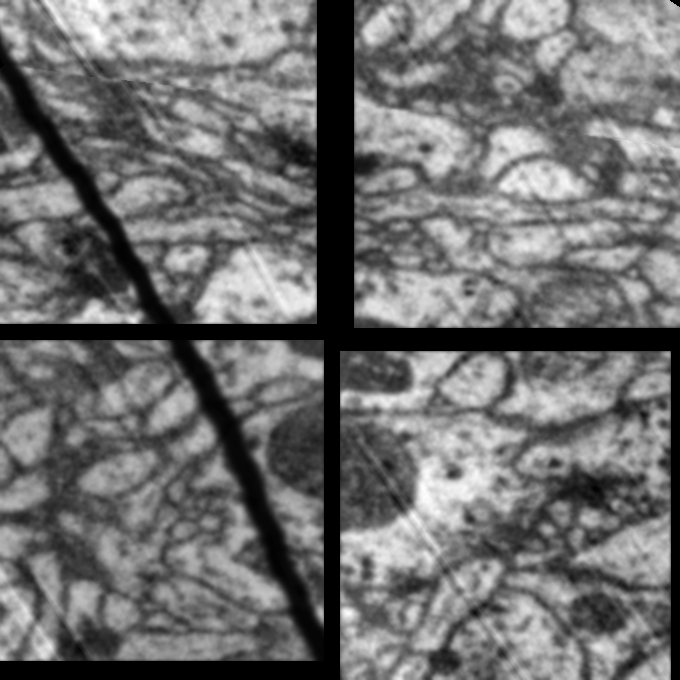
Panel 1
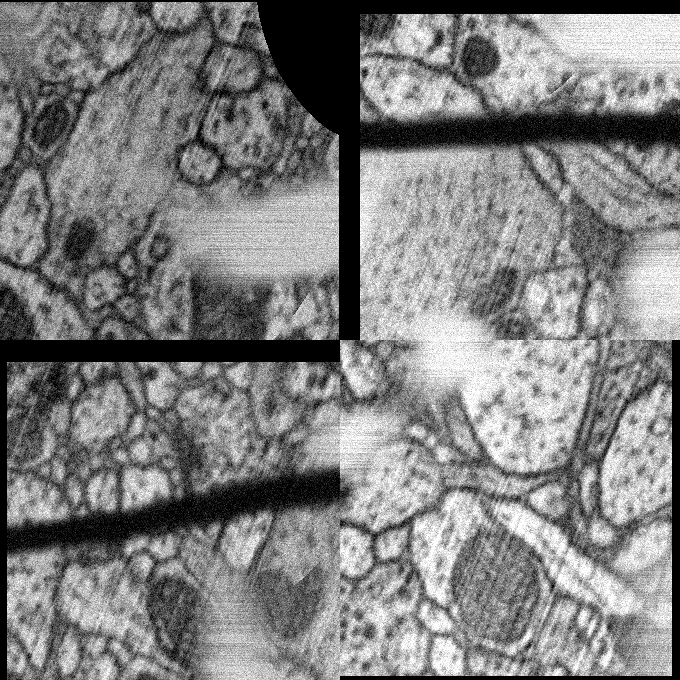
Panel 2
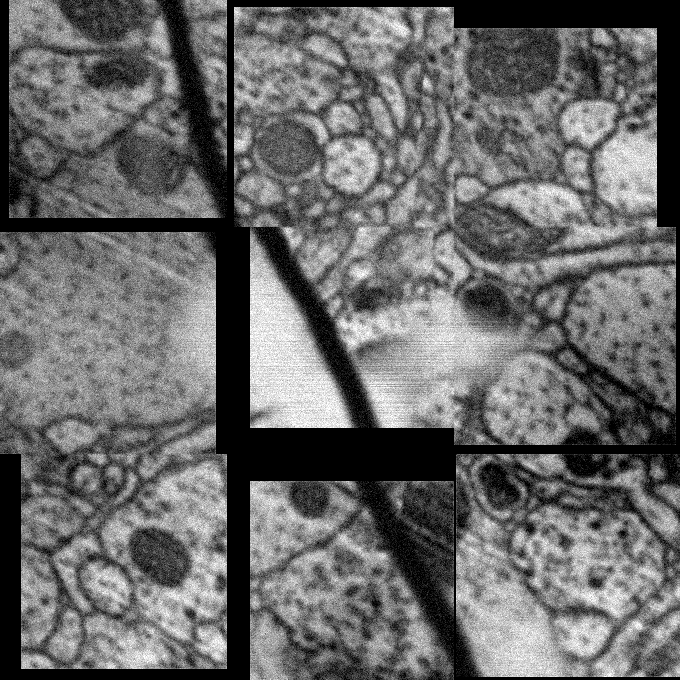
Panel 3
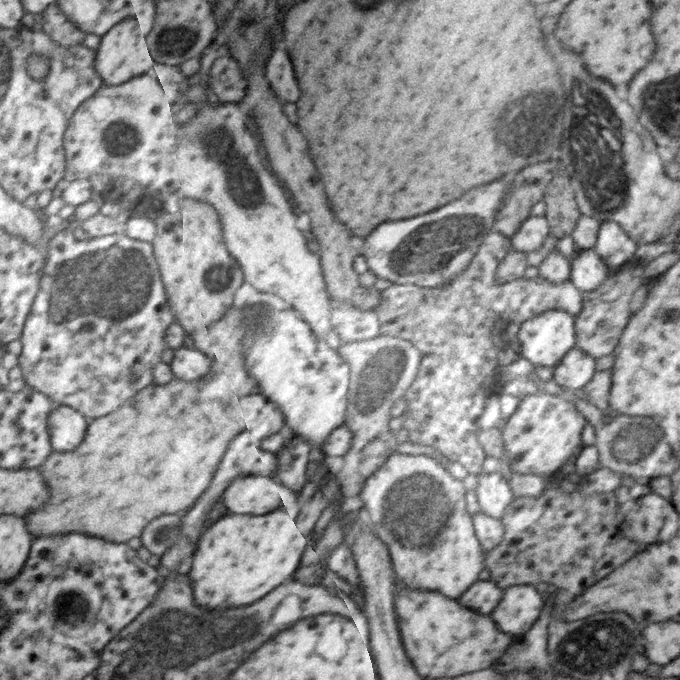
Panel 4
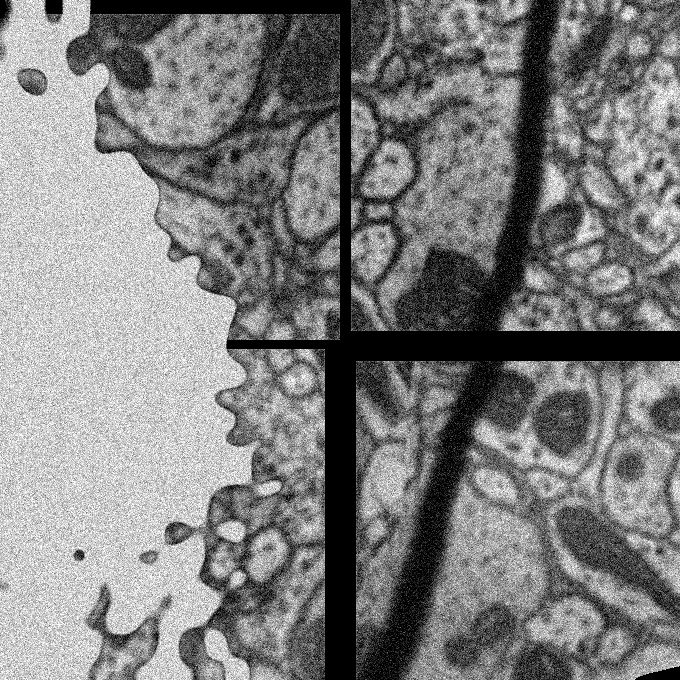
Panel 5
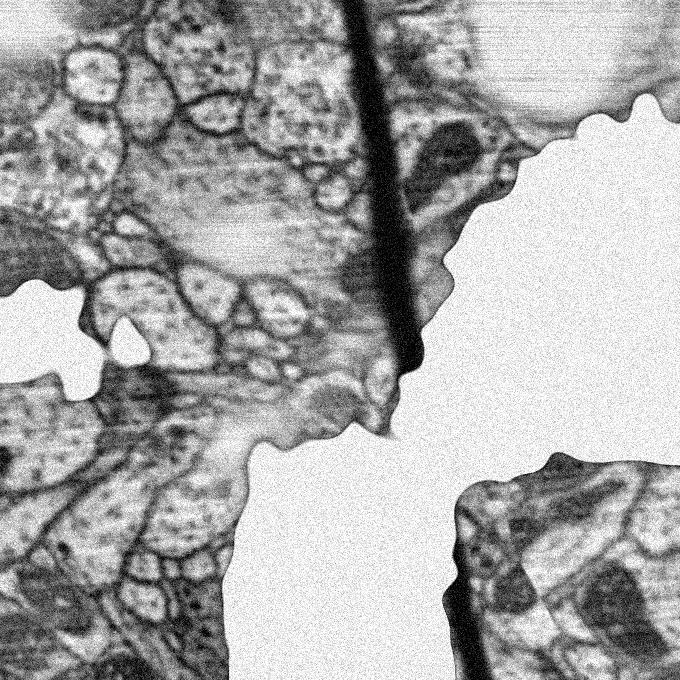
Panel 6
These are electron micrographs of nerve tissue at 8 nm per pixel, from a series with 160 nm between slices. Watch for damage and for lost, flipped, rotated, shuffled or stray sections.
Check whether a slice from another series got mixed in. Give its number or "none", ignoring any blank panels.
1

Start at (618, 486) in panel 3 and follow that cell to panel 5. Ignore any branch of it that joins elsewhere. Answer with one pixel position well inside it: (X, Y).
(335, 157)

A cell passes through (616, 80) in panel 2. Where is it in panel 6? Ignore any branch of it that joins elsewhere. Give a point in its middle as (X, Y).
(461, 40)

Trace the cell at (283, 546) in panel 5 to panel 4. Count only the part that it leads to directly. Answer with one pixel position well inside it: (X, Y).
(530, 236)

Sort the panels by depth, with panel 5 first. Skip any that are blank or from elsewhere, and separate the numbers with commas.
5, 6, 4, 2, 3

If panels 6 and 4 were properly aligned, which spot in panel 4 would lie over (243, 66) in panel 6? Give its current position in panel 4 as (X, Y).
(31, 400)

